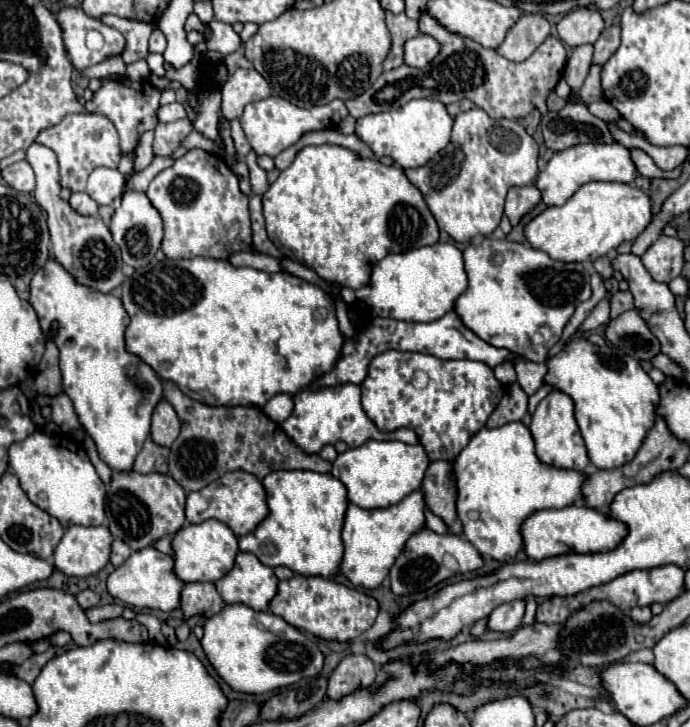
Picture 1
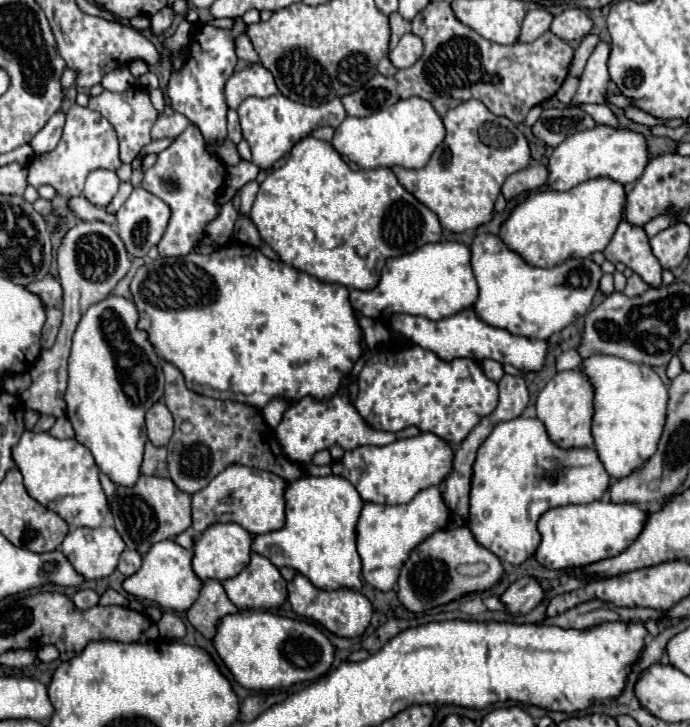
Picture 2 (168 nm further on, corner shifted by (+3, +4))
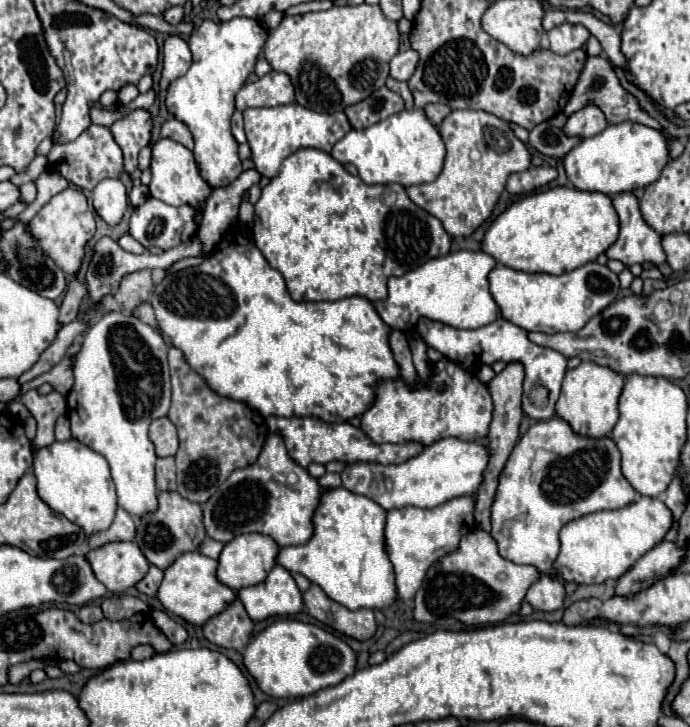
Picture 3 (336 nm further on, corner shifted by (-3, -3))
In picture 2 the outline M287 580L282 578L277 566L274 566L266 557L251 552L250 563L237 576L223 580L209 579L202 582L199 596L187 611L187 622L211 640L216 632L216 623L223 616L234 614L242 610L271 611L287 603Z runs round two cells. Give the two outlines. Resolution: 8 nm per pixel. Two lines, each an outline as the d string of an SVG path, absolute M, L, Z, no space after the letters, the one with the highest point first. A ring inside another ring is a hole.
M251 552L250 563L237 576L223 580L222 587L228 599L239 611L271 611L287 603L287 580L282 578L277 566L274 566L266 557Z
M209 579L202 582L199 596L187 611L187 622L211 640L216 632L216 623L223 616L239 612L239 609L230 602L222 583L219 580Z

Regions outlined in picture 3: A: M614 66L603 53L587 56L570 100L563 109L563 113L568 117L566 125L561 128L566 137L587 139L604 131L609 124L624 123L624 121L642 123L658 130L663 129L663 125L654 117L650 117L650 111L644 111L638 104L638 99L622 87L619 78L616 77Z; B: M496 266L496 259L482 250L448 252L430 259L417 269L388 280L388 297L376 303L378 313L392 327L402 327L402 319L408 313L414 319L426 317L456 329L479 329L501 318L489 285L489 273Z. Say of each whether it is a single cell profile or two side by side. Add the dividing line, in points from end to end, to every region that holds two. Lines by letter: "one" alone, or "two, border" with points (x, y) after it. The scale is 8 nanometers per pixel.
A: two, border (568, 117), (577, 110), (592, 105), (599, 110), (609, 123)
B: one

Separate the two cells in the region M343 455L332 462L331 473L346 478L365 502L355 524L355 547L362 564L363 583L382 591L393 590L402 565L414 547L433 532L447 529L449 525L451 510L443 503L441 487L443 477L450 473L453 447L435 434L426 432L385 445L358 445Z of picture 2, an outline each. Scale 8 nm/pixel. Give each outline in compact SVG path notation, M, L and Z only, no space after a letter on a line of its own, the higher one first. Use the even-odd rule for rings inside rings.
M426 432L385 445L358 445L343 455L332 462L331 473L346 478L365 503L398 505L411 502L422 489L442 487L443 477L450 473L453 447Z
M430 486L418 492L411 502L398 505L380 505L366 502L355 524L355 547L361 560L363 583L382 591L396 588L402 565L414 547L441 529L447 529L451 510L443 503L441 487Z

